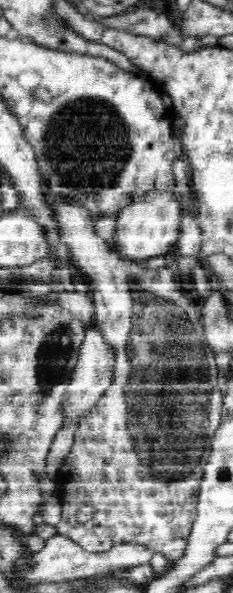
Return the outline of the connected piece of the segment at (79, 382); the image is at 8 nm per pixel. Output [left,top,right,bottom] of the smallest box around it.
[59,326,112,431]

